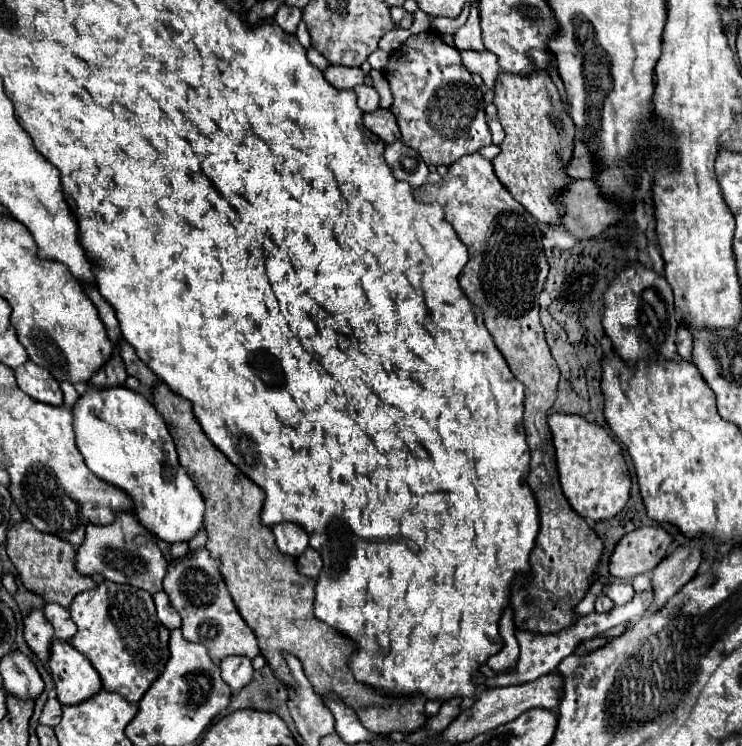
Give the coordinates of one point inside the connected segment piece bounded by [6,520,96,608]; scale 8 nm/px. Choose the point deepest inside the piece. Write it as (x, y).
(46, 565)

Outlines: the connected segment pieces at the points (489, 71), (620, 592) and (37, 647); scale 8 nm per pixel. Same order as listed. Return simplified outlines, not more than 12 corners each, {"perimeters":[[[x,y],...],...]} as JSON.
{"perimeters":[[[460,50],[470,72],[482,76],[488,90],[500,72],[496,56],[488,50]],[[612,582],[602,592],[614,602],[624,606],[634,598],[628,582]],[[42,610],[24,616],[24,640],[48,660],[54,628]]]}

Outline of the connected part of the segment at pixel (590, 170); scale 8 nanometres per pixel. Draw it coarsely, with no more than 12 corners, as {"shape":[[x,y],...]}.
{"shape":[[576,140],[566,174],[572,180],[592,178],[596,168],[588,148]]}

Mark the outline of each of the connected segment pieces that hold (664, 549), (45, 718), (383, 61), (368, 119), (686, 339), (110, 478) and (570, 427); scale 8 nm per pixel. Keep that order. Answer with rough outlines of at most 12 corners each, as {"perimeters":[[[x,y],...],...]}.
{"perimeters":[[[638,528],[618,540],[608,570],[644,574],[668,554],[670,534]],[[54,696],[44,704],[40,724],[54,728],[62,716],[62,704]],[[378,50],[368,58],[374,70],[384,70],[388,54]],[[390,110],[364,114],[364,126],[386,144],[400,140]],[[678,328],[678,354],[692,362],[692,334]],[[88,384],[72,406],[86,466],[160,540],[204,500],[154,404]],[[578,414],[548,420],[560,484],[584,518],[630,496],[622,448]]]}

